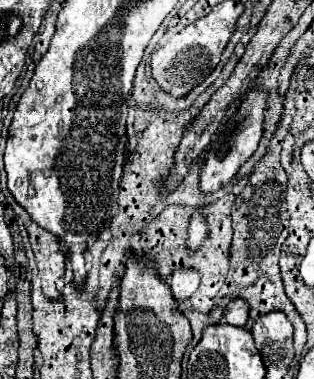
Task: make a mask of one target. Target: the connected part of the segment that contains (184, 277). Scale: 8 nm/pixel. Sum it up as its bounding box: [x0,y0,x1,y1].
[168,270,200,302]

